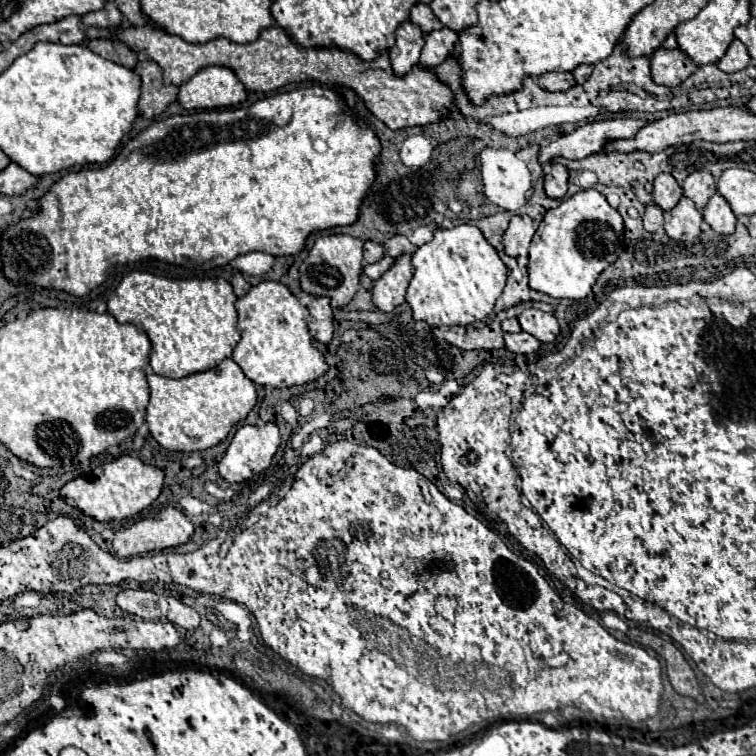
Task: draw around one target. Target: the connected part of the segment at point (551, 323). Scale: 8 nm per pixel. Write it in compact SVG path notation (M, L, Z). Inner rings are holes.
M526 309L520 317L518 317L522 329L530 335L534 335L536 339L540 339L542 343L550 343L556 339L556 335L560 333L560 323L552 313L544 313L540 309Z

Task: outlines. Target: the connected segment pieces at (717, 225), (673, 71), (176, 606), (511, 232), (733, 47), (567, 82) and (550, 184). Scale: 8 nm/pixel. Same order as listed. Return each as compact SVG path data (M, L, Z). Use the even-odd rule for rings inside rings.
M718 193L702 209L702 217L720 235L730 235L734 231L734 227L736 227L736 217L734 217L728 201Z
M658 49L650 59L650 73L654 83L662 83L666 87L676 87L688 79L696 71L696 65L686 57L680 49L666 51Z
M172 597L168 601L168 605L170 607L168 607L168 615L166 617L168 617L170 623L174 623L174 625L186 629L186 631L194 631L198 627L200 615L192 607L188 607L188 605L180 603L178 599L172 599Z
M516 215L510 219L508 229L504 231L504 253L510 257L528 255L528 245L534 235L534 223L528 215Z
M734 39L726 51L726 55L718 61L718 69L724 71L724 73L736 73L736 71L742 71L750 65L750 55L748 55L748 49L742 41Z
M560 71L542 75L540 83L538 83L538 87L546 89L546 91L566 91L566 89L570 89L574 85L576 85L576 81L574 81L572 73L560 73Z
M552 163L550 173L544 177L544 193L550 199L562 199L568 191L568 169L560 163Z

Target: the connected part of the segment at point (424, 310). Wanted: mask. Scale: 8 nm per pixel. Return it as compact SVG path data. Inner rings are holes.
M466 223L452 229L436 229L432 241L416 249L412 255L412 265L416 269L406 289L406 303L412 309L412 319L426 321L428 325L470 325L486 319L506 285L506 265L500 261L496 249L484 239L478 227Z

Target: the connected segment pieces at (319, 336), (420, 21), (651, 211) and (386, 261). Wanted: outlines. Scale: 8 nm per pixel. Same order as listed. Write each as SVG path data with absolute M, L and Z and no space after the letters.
M316 297L310 305L308 311L312 315L310 323L308 323L308 331L310 335L320 341L320 343L330 343L332 341L332 333L334 333L334 323L332 323L332 307L330 307L330 299L326 297Z
M418 3L418 5L414 5L414 7L410 9L410 21L412 21L414 25L418 25L424 35L428 35L430 31L442 27L442 23L438 21L438 17L436 17L436 15L430 11L430 7L424 5L424 3Z
M654 203L648 205L646 213L644 213L644 229L650 231L650 233L656 233L656 231L662 229L662 223L664 223L662 209L658 205L654 205Z
M384 255L378 263L372 263L372 265L366 265L364 267L364 273L374 281L374 279L378 279L378 277L382 277L392 265L394 265L394 257L390 257L390 255Z

